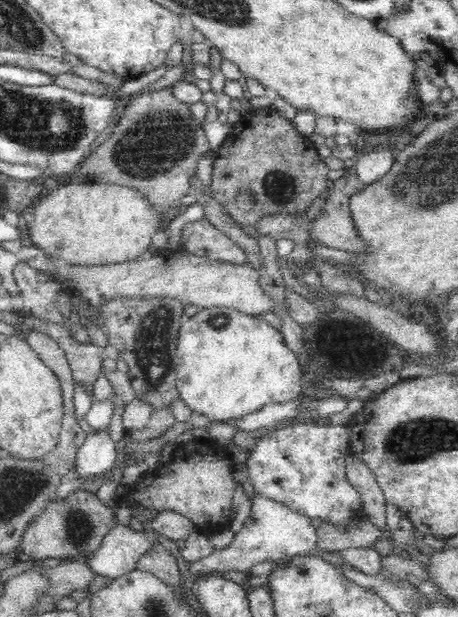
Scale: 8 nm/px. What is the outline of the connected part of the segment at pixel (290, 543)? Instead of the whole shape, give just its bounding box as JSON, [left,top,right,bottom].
[190,496,319,576]

